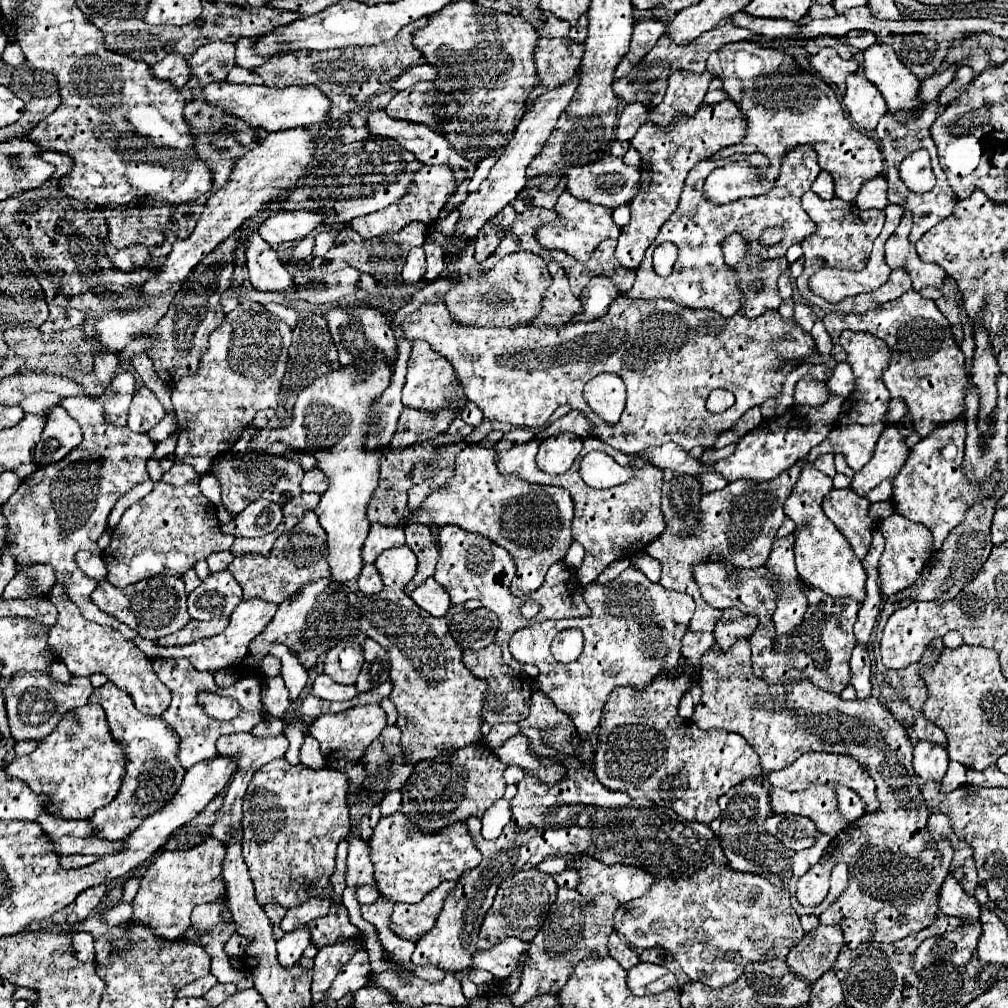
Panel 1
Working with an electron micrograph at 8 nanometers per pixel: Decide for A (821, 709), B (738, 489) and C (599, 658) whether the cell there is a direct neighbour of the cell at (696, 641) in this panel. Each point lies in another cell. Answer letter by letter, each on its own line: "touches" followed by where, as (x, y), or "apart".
A: touches (701, 657)
B: touches (701, 630)
C: touches (680, 643)

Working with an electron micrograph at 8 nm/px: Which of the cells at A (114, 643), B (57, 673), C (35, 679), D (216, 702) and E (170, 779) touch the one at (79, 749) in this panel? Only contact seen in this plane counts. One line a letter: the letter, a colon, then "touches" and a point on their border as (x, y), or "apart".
A: apart
B: apart
C: touches (60, 720)
D: apart
E: touches (121, 746)

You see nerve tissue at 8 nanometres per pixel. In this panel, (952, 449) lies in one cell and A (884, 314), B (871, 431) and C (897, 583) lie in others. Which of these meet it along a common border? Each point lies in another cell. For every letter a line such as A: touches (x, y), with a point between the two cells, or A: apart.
A: touches (938, 426)
B: apart
C: touches (921, 524)

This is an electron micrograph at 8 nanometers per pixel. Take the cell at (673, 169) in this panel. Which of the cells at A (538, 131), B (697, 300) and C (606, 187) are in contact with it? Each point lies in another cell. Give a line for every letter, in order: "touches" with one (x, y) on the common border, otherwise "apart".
A: apart
B: touches (672, 212)
C: touches (639, 186)

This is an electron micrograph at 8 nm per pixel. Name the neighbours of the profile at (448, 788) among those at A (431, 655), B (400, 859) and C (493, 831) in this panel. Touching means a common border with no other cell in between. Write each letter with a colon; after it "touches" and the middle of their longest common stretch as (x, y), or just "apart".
A: touches (449, 752)
B: touches (428, 831)
C: touches (490, 806)

